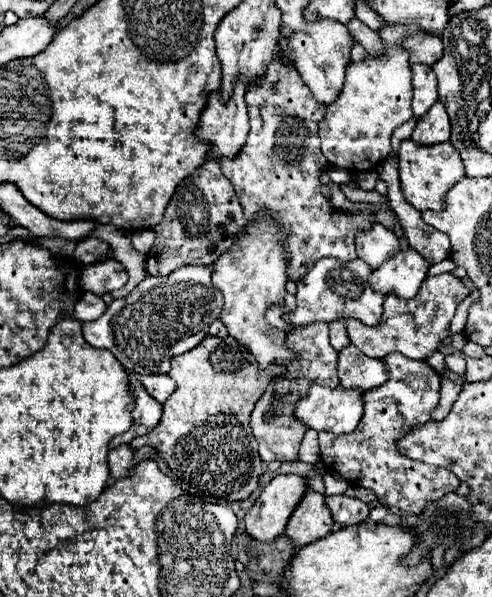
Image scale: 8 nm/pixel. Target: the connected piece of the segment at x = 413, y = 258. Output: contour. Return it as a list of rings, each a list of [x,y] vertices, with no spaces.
[[[397,250],[371,274],[371,286],[383,294],[397,294],[399,298],[411,298],[417,294],[421,282],[427,278],[431,260],[417,250]]]

